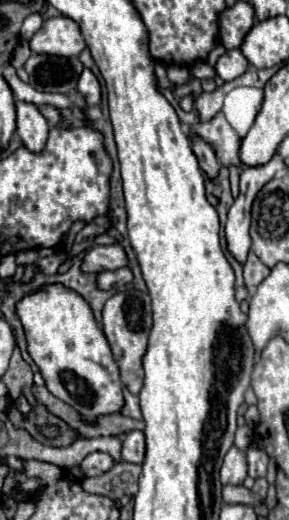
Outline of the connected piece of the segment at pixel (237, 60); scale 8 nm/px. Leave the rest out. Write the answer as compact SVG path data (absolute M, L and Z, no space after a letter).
M232 49L218 59L216 73L222 81L232 81L232 79L240 77L242 73L246 73L248 67L250 67L250 63L248 63L248 59L244 59L244 53L240 49Z

